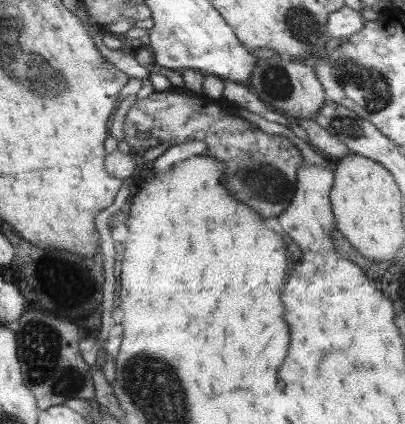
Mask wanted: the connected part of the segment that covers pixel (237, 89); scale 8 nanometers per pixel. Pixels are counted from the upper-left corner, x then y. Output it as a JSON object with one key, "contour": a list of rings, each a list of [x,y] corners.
{"contour":[[[222,79],[222,84],[223,89],[220,97],[228,100],[228,102],[232,102],[232,104],[236,104],[240,108],[245,108],[254,114],[258,114],[258,116],[262,116],[262,118],[270,122],[278,122],[278,124],[283,124],[290,129],[289,118],[260,102],[258,97],[242,84],[232,82],[228,79]]]}

